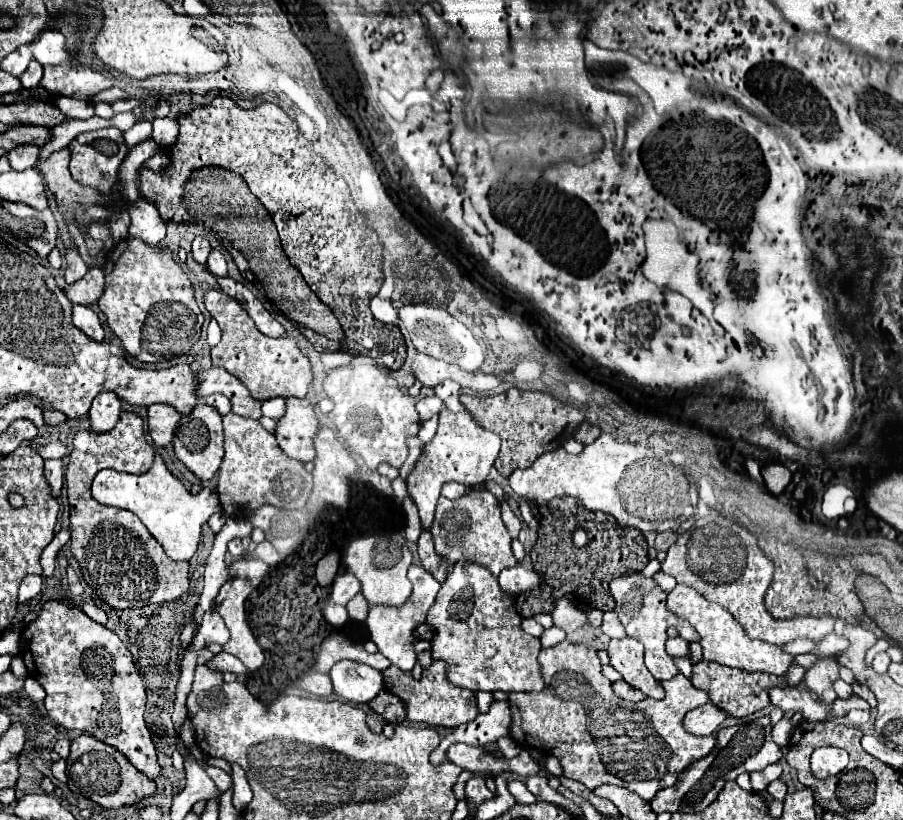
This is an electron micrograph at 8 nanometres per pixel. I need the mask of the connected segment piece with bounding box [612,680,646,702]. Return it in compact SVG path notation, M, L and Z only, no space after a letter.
M624 680L614 682L614 684L612 684L612 690L614 690L614 694L616 694L618 698L628 700L628 702L640 702L640 700L644 700L644 698L646 698L640 690L632 688L632 686L630 686L630 684L626 684Z

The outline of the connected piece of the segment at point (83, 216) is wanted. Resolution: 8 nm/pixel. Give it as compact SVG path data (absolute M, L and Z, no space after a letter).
M64 148L60 152L54 152L46 162L38 160L36 166L44 172L44 180L58 200L58 210L66 210L86 234L86 226L90 222L108 220L112 216L112 208L108 208L92 188L84 188L70 176L68 162L70 152Z

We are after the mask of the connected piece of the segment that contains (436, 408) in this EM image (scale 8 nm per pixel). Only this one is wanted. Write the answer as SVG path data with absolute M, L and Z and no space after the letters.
M428 396L428 398L420 398L418 400L418 414L420 414L420 420L430 420L432 416L436 416L442 408L442 400L438 396Z

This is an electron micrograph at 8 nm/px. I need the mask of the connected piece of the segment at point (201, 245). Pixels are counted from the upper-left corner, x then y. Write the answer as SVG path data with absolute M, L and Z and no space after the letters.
M198 236L194 242L192 242L192 256L194 256L194 260L198 262L198 266L202 268L202 270L206 270L206 260L208 260L208 254L210 254L210 244L208 244L208 240L204 240L202 236Z

